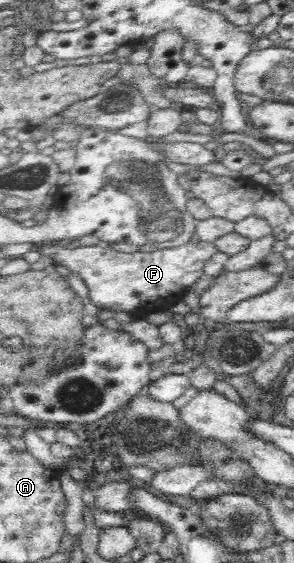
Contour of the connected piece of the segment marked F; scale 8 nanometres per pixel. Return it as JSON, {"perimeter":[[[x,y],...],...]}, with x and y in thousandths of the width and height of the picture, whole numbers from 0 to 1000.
{"perimeter":[[[639,430],[595,442],[534,442],[520,448],[425,449],[378,439],[286,437],[221,440],[221,432],[139,432],[122,439],[136,453],[173,455],[187,471],[218,471],[279,492],[299,513],[299,528],[337,549],[446,556],[459,549],[531,549],[582,545],[595,524],[633,517],[677,492],[690,490],[697,465],[738,449],[728,430]]]}

